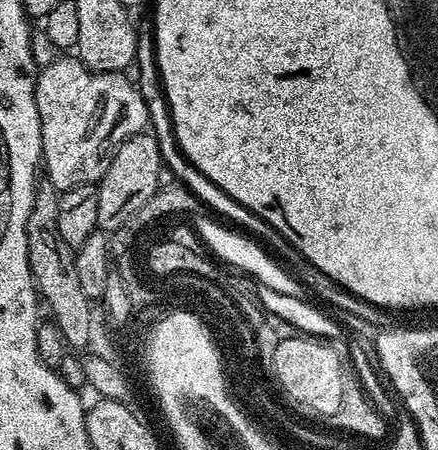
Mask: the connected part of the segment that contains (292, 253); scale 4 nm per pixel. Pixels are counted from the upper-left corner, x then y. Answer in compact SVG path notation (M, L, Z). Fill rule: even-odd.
M152 23L143 26L140 25L140 27L137 28L137 58L135 61L135 69L136 68L137 76L135 75L135 83L149 111L149 124L151 125L153 136L159 142L161 159L163 164L174 172L176 179L180 181L184 187L188 188L209 210L216 213L218 217L224 218L230 225L244 230L249 236L260 241L266 249L276 253L276 255L296 273L306 289L312 294L314 292L314 294L322 300L322 302L320 301L322 305L330 304L331 307L338 308L339 311L346 312L347 315L354 316L355 319L362 320L365 324L379 323L381 316L383 316L382 309L371 302L361 300L354 292L348 292L346 288L334 282L327 274L323 274L318 270L311 261L302 258L299 253L273 229L273 227L267 222L263 222L263 218L259 218L254 212L247 210L242 204L232 200L223 189L210 182L210 180L185 157L180 144L177 143L177 134L173 131L173 117L169 115L169 101L165 99L165 90L159 79L155 28ZM223 216L226 216L226 218Z

